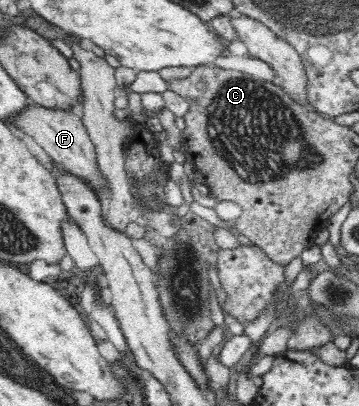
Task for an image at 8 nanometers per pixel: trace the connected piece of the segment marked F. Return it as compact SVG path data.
M35 105L22 113L16 123L16 128L32 136L42 146L57 170L85 182L98 199L105 196L105 191L110 188L110 183L98 165L95 144L91 141L79 113L66 110L46 110Z

